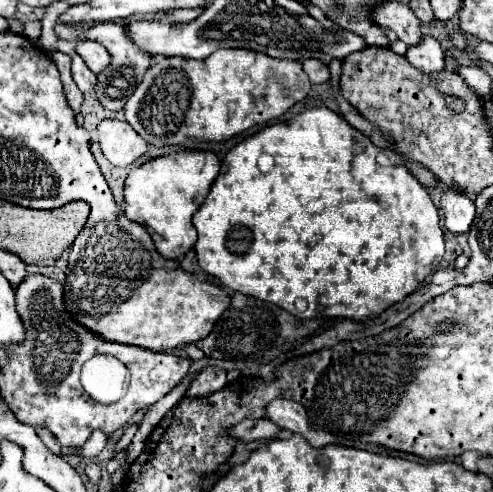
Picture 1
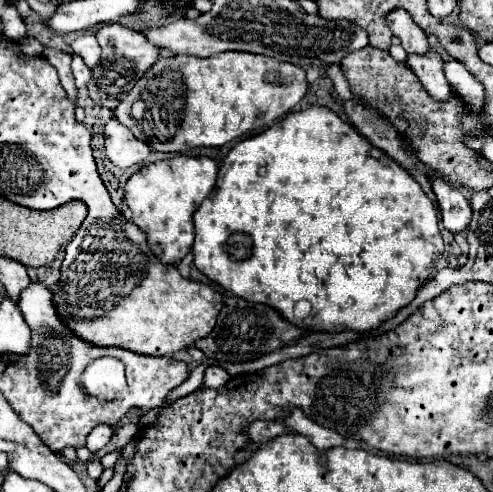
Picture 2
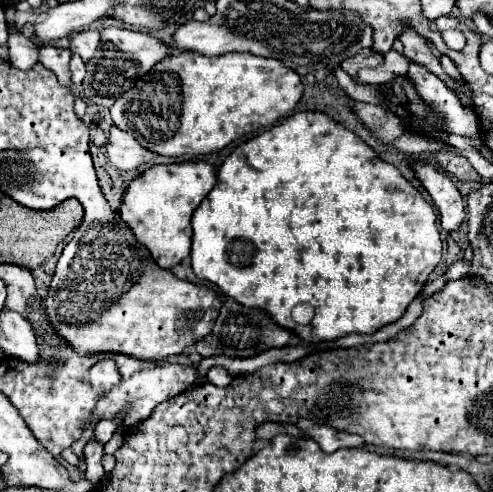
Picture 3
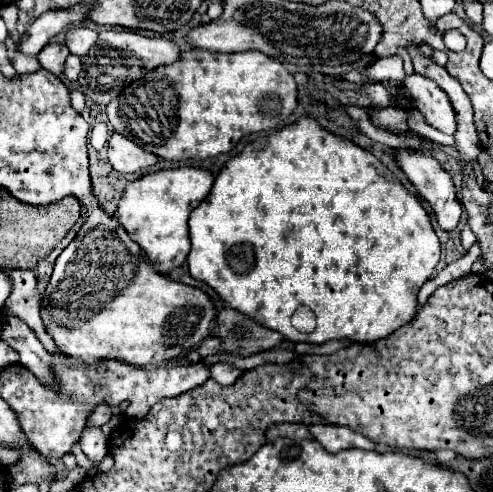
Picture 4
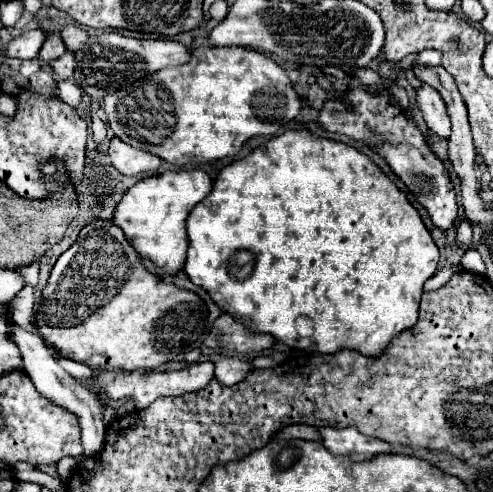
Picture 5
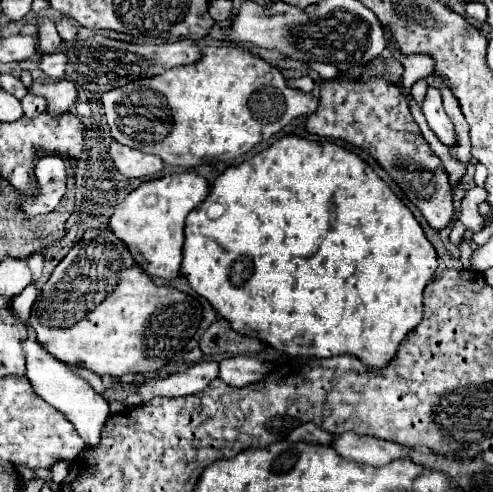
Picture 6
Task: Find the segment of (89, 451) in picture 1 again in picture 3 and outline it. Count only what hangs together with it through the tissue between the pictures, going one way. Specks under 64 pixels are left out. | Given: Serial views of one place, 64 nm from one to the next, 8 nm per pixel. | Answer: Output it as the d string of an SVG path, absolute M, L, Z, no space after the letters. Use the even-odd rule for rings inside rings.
M100 420L94 428L94 440L100 444L106 444L118 428L120 428L120 422L116 424L114 420Z

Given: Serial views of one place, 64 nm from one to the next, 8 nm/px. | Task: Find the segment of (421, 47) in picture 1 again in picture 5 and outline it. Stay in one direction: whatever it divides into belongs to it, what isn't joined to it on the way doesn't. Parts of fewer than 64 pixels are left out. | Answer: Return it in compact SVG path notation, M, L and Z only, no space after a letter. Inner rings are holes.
M422 84L420 88L416 88L416 104L424 114L428 128L440 138L450 138L450 132L452 132L450 116L440 92L430 84Z

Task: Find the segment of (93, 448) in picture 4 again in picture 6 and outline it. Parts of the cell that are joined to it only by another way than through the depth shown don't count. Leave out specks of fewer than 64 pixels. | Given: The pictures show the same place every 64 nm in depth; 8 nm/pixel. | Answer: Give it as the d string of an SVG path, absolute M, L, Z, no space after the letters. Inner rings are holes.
M24 338L22 348L24 348L24 354L26 354L26 376L28 376L34 392L42 400L52 404L56 410L66 414L66 418L74 424L80 438L84 440L86 448L96 448L96 444L100 442L100 432L104 428L104 422L110 416L108 402L98 392L94 392L94 388L86 380L72 374L72 370L64 362L56 360L50 352L46 352L38 344L38 340Z

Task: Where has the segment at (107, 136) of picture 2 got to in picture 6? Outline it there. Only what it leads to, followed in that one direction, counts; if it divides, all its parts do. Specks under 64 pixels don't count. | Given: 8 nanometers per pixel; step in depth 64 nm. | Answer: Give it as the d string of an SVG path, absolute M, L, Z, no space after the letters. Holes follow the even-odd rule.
M112 142L110 146L110 156L116 164L116 168L126 176L126 178L142 178L142 176L150 176L156 174L164 168L164 162L154 156L154 154L144 154L140 150L128 148L120 142Z

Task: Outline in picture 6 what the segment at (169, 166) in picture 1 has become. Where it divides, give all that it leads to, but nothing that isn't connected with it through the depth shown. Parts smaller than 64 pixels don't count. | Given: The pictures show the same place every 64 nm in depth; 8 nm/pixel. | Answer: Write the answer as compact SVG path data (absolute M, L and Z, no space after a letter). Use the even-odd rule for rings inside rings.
M196 172L170 174L150 180L132 190L114 210L110 228L126 242L134 260L148 272L150 278L172 280L180 274L184 248L184 220L208 196L208 182Z

